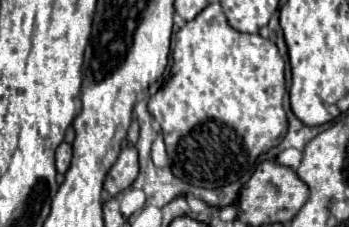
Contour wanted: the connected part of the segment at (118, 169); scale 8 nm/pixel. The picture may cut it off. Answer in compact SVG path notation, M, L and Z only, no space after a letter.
M128 145L120 151L116 163L110 167L108 177L104 181L104 189L110 195L116 195L120 191L124 191L126 187L130 187L134 183L134 179L138 177L138 151L134 145Z

